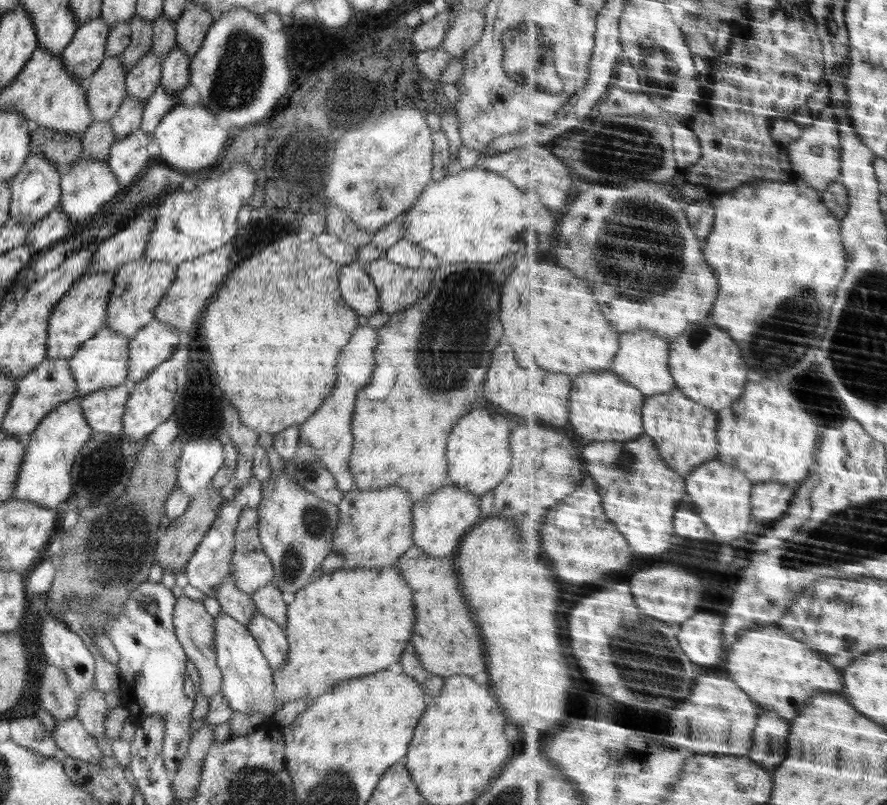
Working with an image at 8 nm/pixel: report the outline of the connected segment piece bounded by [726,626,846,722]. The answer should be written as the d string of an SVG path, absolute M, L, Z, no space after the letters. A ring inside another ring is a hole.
M780 626L754 628L736 641L731 650L726 660L728 672L748 691L750 698L762 706L762 712L780 712L781 716L794 722L808 705L808 700L820 690L836 692L846 688L842 668L834 666L832 661L820 656L818 649L784 632Z

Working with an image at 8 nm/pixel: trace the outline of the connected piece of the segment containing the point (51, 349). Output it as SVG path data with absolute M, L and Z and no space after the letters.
M117 269L111 271L98 271L98 274L84 274L70 291L56 304L48 318L48 338L46 338L46 353L48 360L60 358L72 359L79 346L90 340L96 332L104 327L106 322L106 306L111 298Z

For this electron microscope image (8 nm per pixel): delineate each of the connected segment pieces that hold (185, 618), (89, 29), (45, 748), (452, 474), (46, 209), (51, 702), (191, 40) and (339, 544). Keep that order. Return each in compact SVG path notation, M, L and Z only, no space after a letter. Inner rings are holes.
M186 595L180 596L174 606L173 623L175 635L180 641L184 652L189 658L189 662L194 663L200 676L201 692L208 698L221 692L223 676L220 668L216 664L216 651L214 650L214 638L216 638L216 627L214 627L214 617L204 608L203 600L192 600Z
M100 16L81 24L70 44L60 52L66 69L80 80L88 80L106 57L111 28Z
M16 718L10 722L10 738L15 744L46 757L59 757L57 743L38 718Z
M470 410L466 416L457 420L448 436L446 459L448 459L448 477L450 484L460 487L478 497L486 494L504 480L512 466L510 436L514 418L500 412L490 414L488 410Z
M38 153L28 155L22 168L10 179L10 191L12 191L12 200L10 200L9 220L20 220L25 224L35 224L38 220L44 218L52 209L60 203L62 189L60 189L61 171L56 165L46 159L46 155Z
M45 662L44 669L40 671L41 683L39 684L39 698L41 708L46 710L55 721L65 722L77 716L77 696L74 690L70 688L66 675L60 668L56 668L54 664Z
M191 2L176 21L176 47L182 47L192 58L214 22L214 17L208 9Z
M388 485L380 489L352 489L343 494L337 507L338 524L332 538L332 553L346 557L345 568L376 568L396 565L399 558L413 545L412 542L412 508L410 493L398 485Z

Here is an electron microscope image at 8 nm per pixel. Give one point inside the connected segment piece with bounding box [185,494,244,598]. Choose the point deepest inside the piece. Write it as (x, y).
(211, 562)

